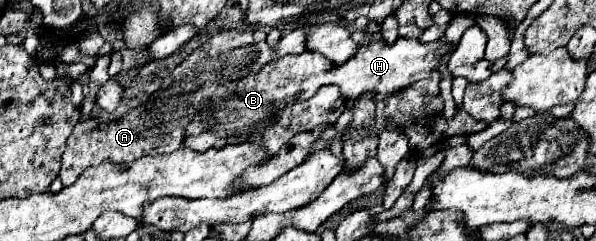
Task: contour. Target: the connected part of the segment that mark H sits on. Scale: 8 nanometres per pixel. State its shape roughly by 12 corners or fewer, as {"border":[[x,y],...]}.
{"border":[[375,40],[297,100],[335,84],[345,100],[413,86],[439,68],[447,42]]}

